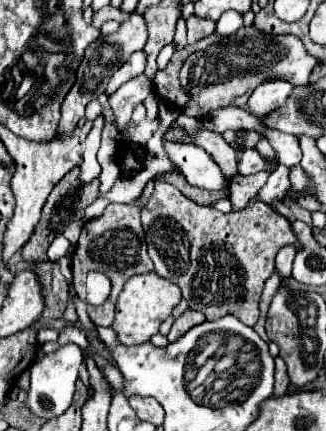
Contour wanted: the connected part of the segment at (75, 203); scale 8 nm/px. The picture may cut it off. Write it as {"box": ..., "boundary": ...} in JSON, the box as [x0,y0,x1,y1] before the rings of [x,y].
{"box":[23,166,99,260],"boundary":[[[75,166],[71,172],[67,172],[61,178],[61,182],[57,182],[55,190],[49,194],[49,198],[47,198],[47,202],[43,206],[43,216],[41,216],[39,224],[35,226],[35,232],[29,238],[29,242],[23,246],[23,258],[25,260],[47,260],[45,252],[47,252],[49,244],[53,242],[53,238],[57,234],[61,234],[69,222],[81,220],[83,214],[85,214],[85,208],[97,200],[97,196],[99,196],[99,178],[91,180],[89,184],[83,184],[79,180],[79,174],[81,174],[81,168]]]}

